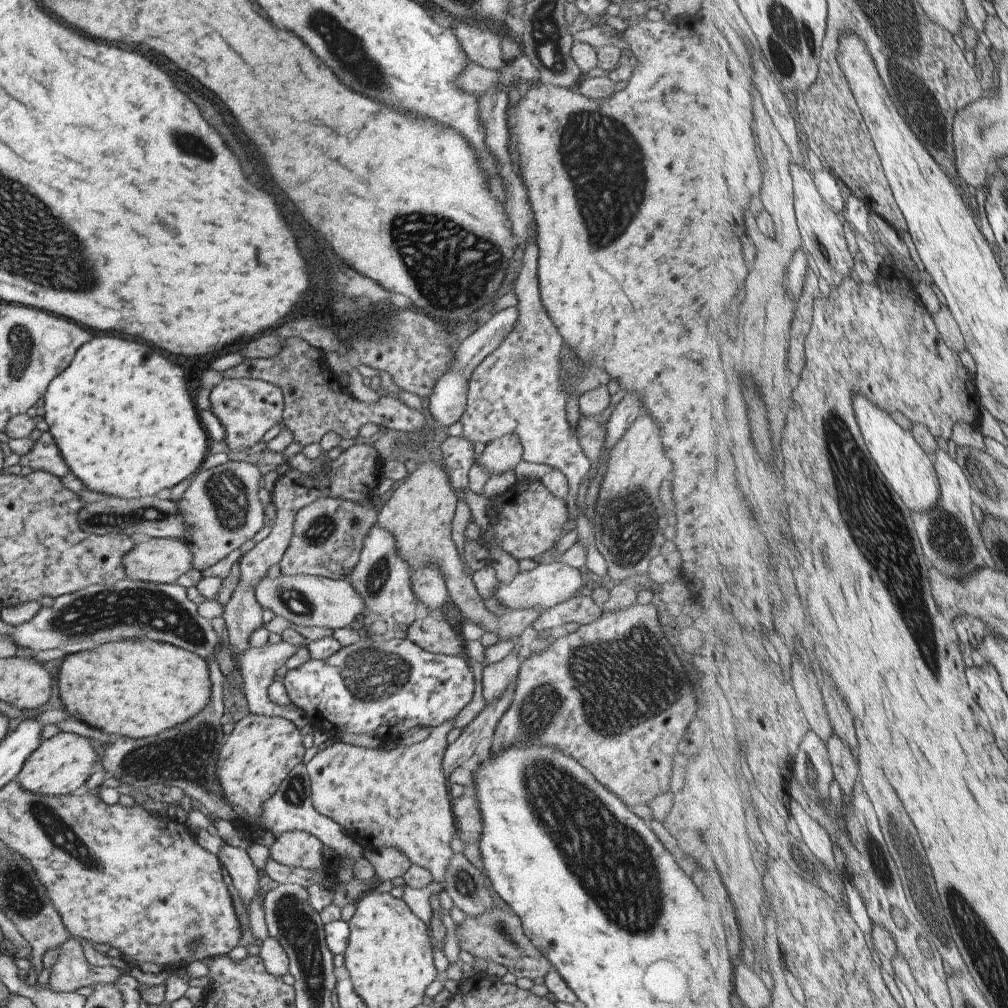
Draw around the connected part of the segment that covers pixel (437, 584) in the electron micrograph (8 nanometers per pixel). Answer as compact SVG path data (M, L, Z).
M418 567L411 578L412 591L431 614L439 615L449 593L443 573L437 567Z

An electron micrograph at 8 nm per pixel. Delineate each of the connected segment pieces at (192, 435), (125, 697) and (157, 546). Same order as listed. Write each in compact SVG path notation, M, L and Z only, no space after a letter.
M100 334L78 348L74 360L44 394L44 418L68 469L89 489L110 497L138 499L158 495L203 466L208 435L188 392L184 372L150 346Z
M126 640L68 655L59 663L58 688L62 703L76 720L94 729L132 739L160 735L194 719L209 704L213 685L207 662L192 652L155 641Z
M152 538L136 544L127 553L124 565L129 579L171 584L193 568L193 555L181 541Z

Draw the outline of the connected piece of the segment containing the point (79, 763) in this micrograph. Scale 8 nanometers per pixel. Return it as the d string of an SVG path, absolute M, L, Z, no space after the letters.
M60 732L57 736L44 740L39 748L30 754L15 780L22 789L30 793L70 795L75 793L78 788L84 787L98 762L98 752L95 752L88 738Z

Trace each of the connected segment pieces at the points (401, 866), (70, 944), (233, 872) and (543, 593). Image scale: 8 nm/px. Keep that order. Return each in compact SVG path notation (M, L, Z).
M381 847L378 851L364 850L362 853L379 876L379 882L403 876L413 865L408 856L395 847Z
M69 939L57 948L57 962L51 967L48 985L54 991L74 991L96 983L113 984L123 969L113 966L96 967L85 959L81 945Z
M226 844L217 857L230 873L234 888L240 893L242 904L248 909L257 896L261 880L250 856L246 850Z
M561 561L552 564L540 563L534 570L518 572L512 582L498 582L493 596L498 599L500 606L512 611L526 611L537 609L540 614L559 607L564 602L572 599L581 588L582 574L579 569L567 566Z

